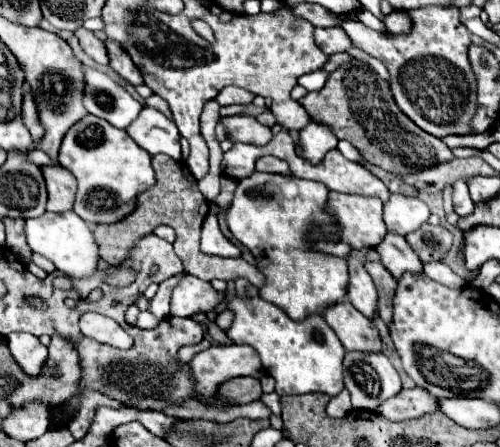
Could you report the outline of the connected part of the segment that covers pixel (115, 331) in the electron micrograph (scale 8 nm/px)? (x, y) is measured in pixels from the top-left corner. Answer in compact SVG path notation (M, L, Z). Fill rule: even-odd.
M84 313L80 317L80 329L86 337L92 337L100 343L112 345L116 349L130 349L132 337L110 317L98 315L98 313Z

